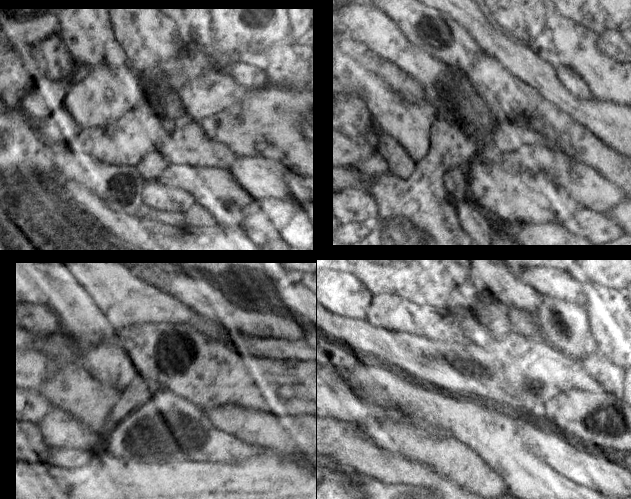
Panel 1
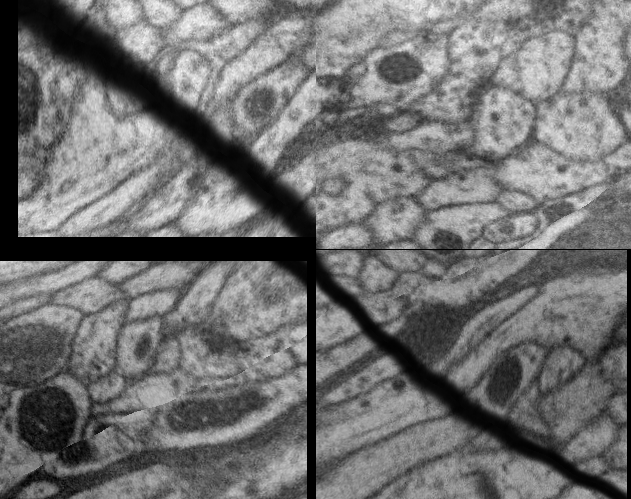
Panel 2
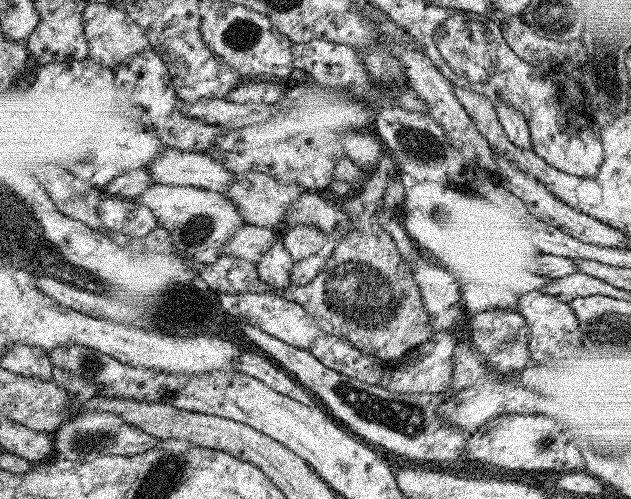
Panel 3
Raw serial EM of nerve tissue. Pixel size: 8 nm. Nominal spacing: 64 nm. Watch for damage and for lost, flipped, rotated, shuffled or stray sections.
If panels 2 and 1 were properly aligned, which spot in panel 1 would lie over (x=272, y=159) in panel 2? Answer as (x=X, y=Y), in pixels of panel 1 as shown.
(x=427, y=86)

